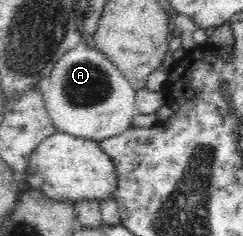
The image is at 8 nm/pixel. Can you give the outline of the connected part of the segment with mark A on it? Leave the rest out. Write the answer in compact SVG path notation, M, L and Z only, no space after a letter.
M80 41L60 57L49 76L45 77L38 86L47 114L58 132L99 142L125 133L132 126L132 117L137 111L135 90L128 82L128 78L111 61L108 61L100 50L90 48L85 42Z

